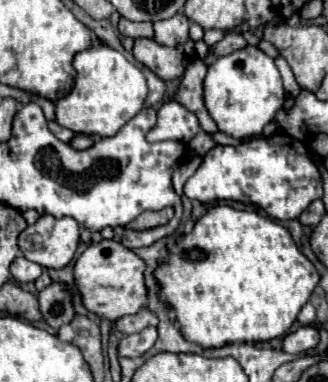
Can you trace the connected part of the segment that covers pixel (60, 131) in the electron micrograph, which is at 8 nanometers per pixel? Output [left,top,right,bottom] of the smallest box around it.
[48,122,76,142]

